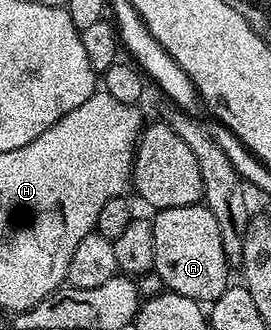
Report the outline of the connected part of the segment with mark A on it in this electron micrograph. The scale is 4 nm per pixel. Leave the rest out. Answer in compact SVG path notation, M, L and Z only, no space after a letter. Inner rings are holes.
M205 203L189 204L179 208L164 208L152 216L152 239L156 246L154 270L160 274L163 289L184 294L199 302L213 302L224 294L231 283L231 261L224 254L224 242L220 240L220 226Z

